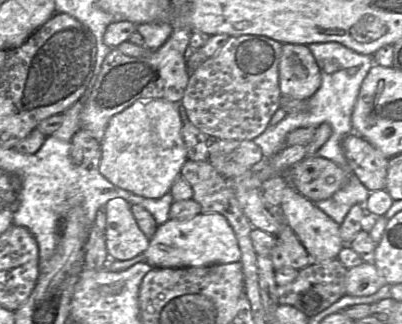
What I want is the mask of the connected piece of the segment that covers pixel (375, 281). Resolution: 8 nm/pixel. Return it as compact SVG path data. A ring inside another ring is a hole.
M365 263L348 269L346 275L346 295L369 296L384 287L386 282L378 273L374 263Z

